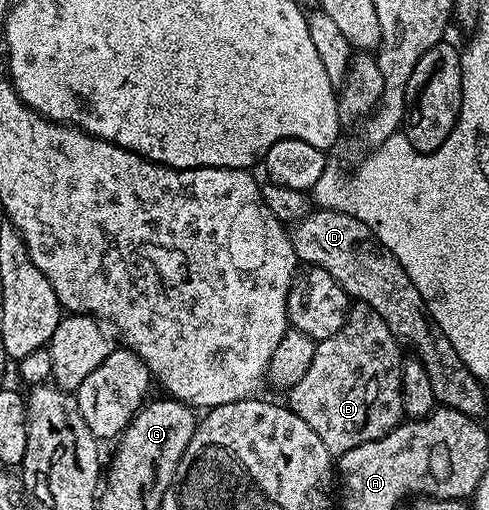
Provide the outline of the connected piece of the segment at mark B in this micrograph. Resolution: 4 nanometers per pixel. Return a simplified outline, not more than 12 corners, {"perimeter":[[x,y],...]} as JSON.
{"perimeter":[[353,304],[286,404],[329,453],[401,424],[406,357]]}

